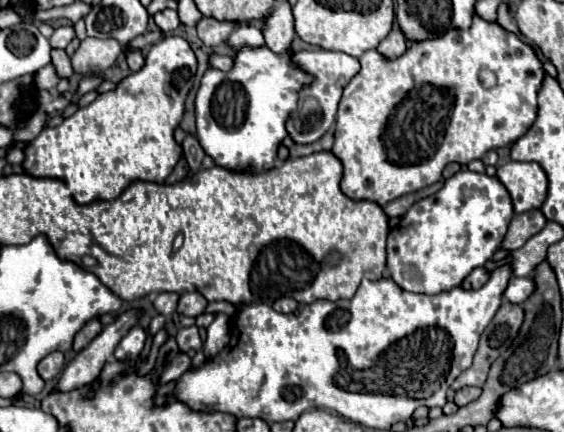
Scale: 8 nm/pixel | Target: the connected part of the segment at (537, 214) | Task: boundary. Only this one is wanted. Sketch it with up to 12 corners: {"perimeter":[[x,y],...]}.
{"perimeter":[[539,209],[515,215],[501,249],[515,251],[545,227]]}

